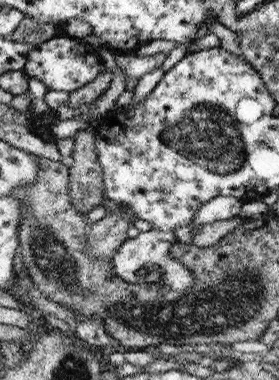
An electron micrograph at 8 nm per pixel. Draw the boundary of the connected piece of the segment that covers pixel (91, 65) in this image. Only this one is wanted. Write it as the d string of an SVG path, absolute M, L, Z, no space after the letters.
M61 33L34 46L23 71L27 78L40 79L49 90L74 92L86 84L90 84L92 80L96 80L97 76L102 76L102 70L100 70L102 48L94 48L85 39L68 37Z

